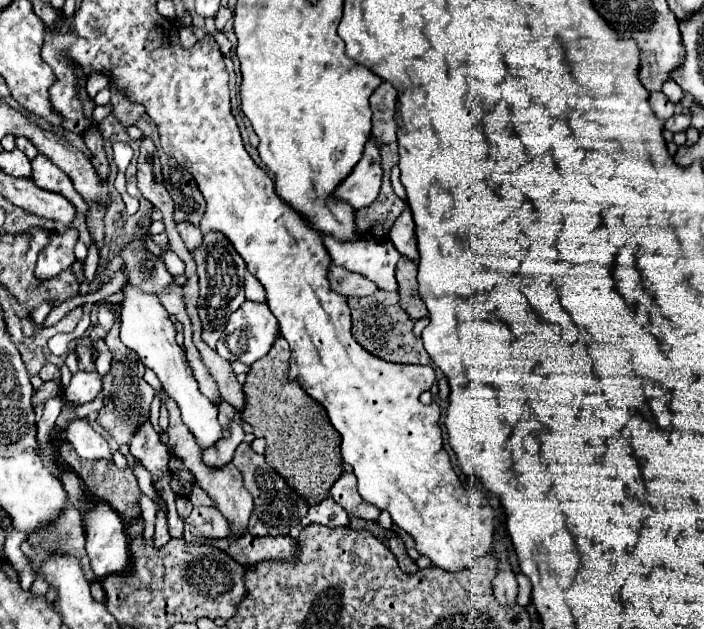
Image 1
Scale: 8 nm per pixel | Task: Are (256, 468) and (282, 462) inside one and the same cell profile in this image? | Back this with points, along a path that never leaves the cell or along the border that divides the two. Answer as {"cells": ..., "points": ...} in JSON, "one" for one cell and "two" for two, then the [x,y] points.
{"cells":"two","points":[[263,455],[267,463],[296,492],[299,492],[300,496],[306,499],[309,506]]}

